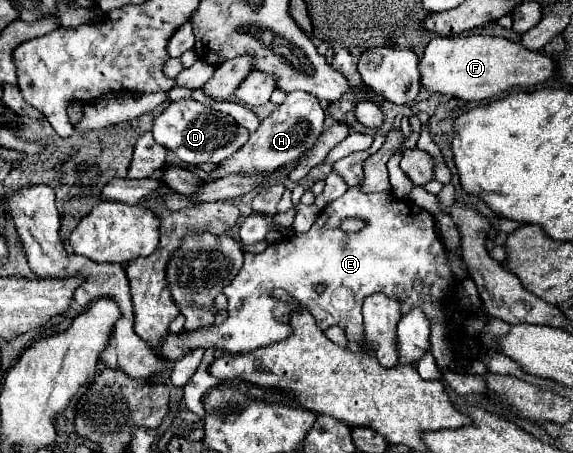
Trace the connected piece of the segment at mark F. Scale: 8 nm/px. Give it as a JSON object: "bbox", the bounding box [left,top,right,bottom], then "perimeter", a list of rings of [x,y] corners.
{"bbox":[420,35,556,101],"perimeter":[[[436,35],[420,61],[422,85],[432,93],[452,95],[464,101],[484,101],[516,85],[538,85],[556,75],[556,63],[542,51],[530,51],[522,43],[482,35]]]}

